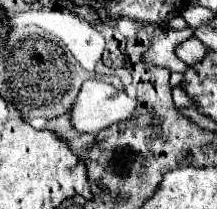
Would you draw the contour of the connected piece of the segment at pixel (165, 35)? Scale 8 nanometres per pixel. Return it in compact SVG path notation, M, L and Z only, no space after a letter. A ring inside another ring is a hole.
M157 27L153 29L153 37L151 37L151 47L147 51L147 63L165 67L169 71L179 71L185 73L187 65L181 63L175 55L175 45L173 41L169 41L169 29L171 27Z

